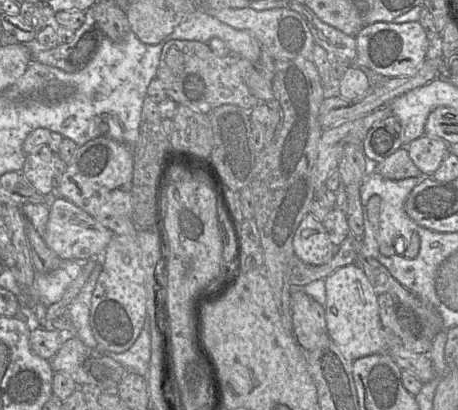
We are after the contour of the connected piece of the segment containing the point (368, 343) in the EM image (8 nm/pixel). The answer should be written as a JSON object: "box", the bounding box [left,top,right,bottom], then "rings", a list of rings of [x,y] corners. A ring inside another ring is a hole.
{"box":[325,263,435,383],"rings":[[[352,263],[336,270],[325,279],[325,287],[327,334],[347,359],[353,362],[373,354],[388,354],[401,370],[412,372],[422,383],[435,377],[432,362],[427,354],[405,349],[395,335],[383,328],[377,296],[359,264]]]}

